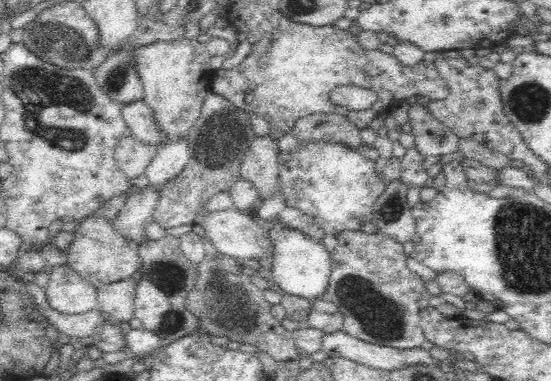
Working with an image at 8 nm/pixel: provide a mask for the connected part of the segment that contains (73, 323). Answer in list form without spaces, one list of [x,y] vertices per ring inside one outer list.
[[[28,277],[26,282],[27,292],[33,295],[36,308],[46,316],[49,324],[53,324],[59,330],[61,335],[75,339],[93,337],[98,333],[98,328],[109,319],[97,308],[83,314],[63,314],[49,306],[45,288],[37,284],[31,286],[32,279]]]

